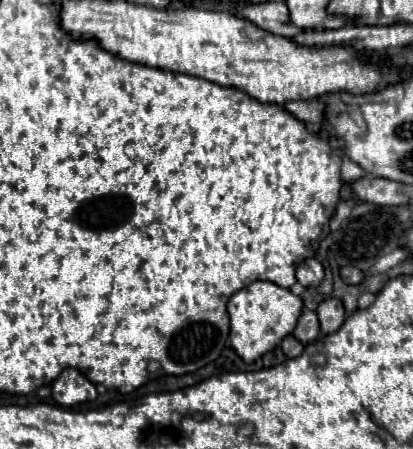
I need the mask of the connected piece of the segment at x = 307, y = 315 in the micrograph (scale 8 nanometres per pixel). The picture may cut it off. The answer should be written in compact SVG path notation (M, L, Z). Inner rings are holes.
M303 311L303 315L297 321L297 327L295 327L295 337L299 337L299 341L303 341L307 345L319 335L319 331L321 331L321 327L319 327L317 313L315 311Z

